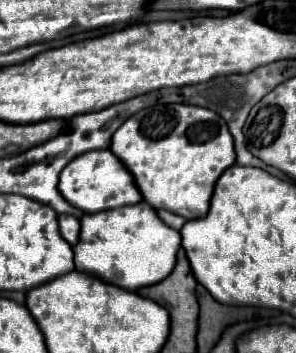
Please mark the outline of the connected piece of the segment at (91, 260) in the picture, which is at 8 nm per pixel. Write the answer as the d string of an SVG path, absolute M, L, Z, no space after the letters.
M147 202L119 206L113 210L85 214L81 218L81 238L73 248L75 268L81 272L91 272L103 282L135 292L169 276L175 266L175 254L179 246L179 232L167 226L157 216L157 210Z

